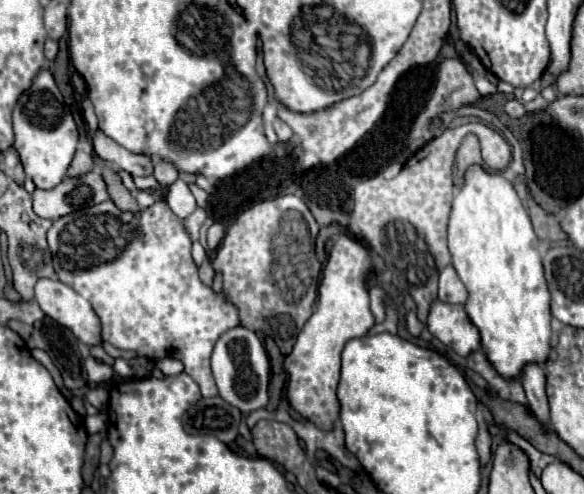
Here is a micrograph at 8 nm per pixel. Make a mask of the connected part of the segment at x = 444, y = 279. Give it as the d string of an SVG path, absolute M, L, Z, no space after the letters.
M447 266L439 276L439 300L449 304L465 304L467 288L459 280L453 266Z

